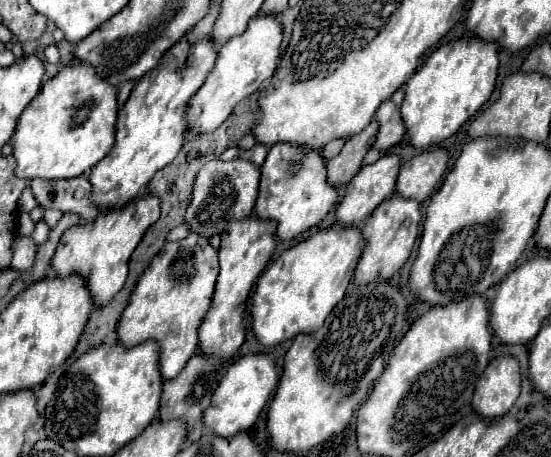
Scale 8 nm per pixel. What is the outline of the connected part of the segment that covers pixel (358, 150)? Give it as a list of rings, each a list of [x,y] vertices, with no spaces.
[[[372,120],[360,134],[346,140],[342,152],[328,160],[328,180],[334,186],[348,184],[352,176],[362,168],[362,160],[366,152],[372,148],[378,132],[378,122]]]

